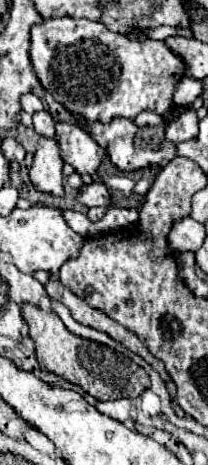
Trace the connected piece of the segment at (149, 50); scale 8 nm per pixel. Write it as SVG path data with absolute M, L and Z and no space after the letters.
M49 18L31 28L31 48L29 58L35 76L43 84L51 96L63 104L71 114L83 116L87 122L111 122L115 118L133 120L139 112L151 110L159 116L169 112L173 104L173 94L179 80L185 76L185 62L179 54L165 46L163 40L151 40L147 30L133 28L131 34L137 38L129 38L129 34L117 34L107 30L101 22L91 20L75 20L75 18Z

